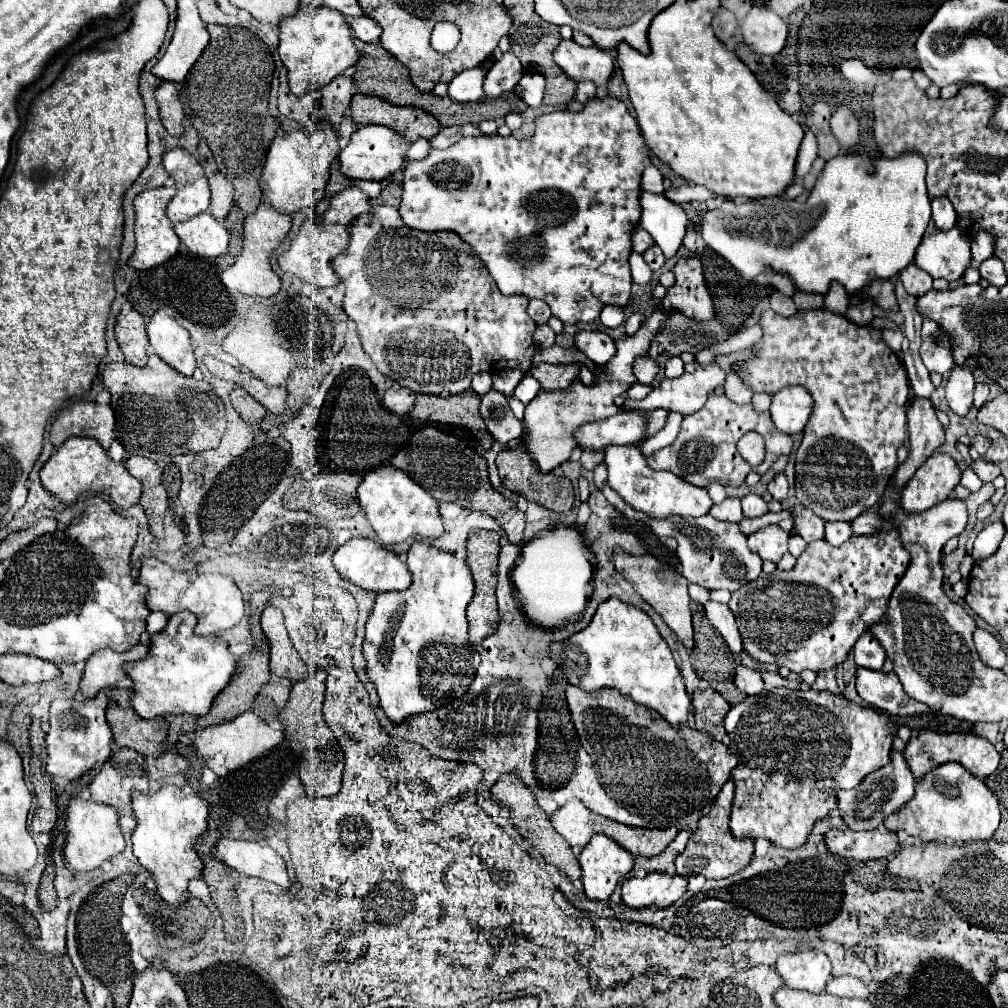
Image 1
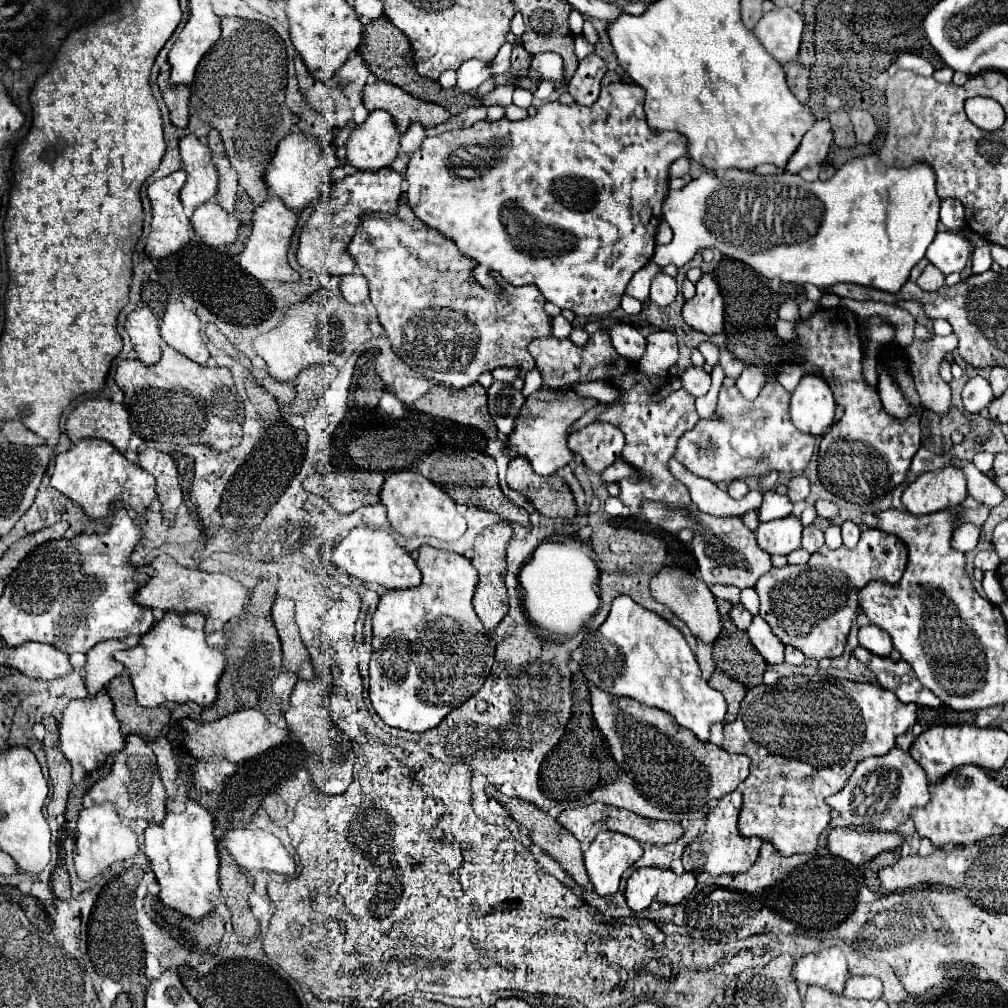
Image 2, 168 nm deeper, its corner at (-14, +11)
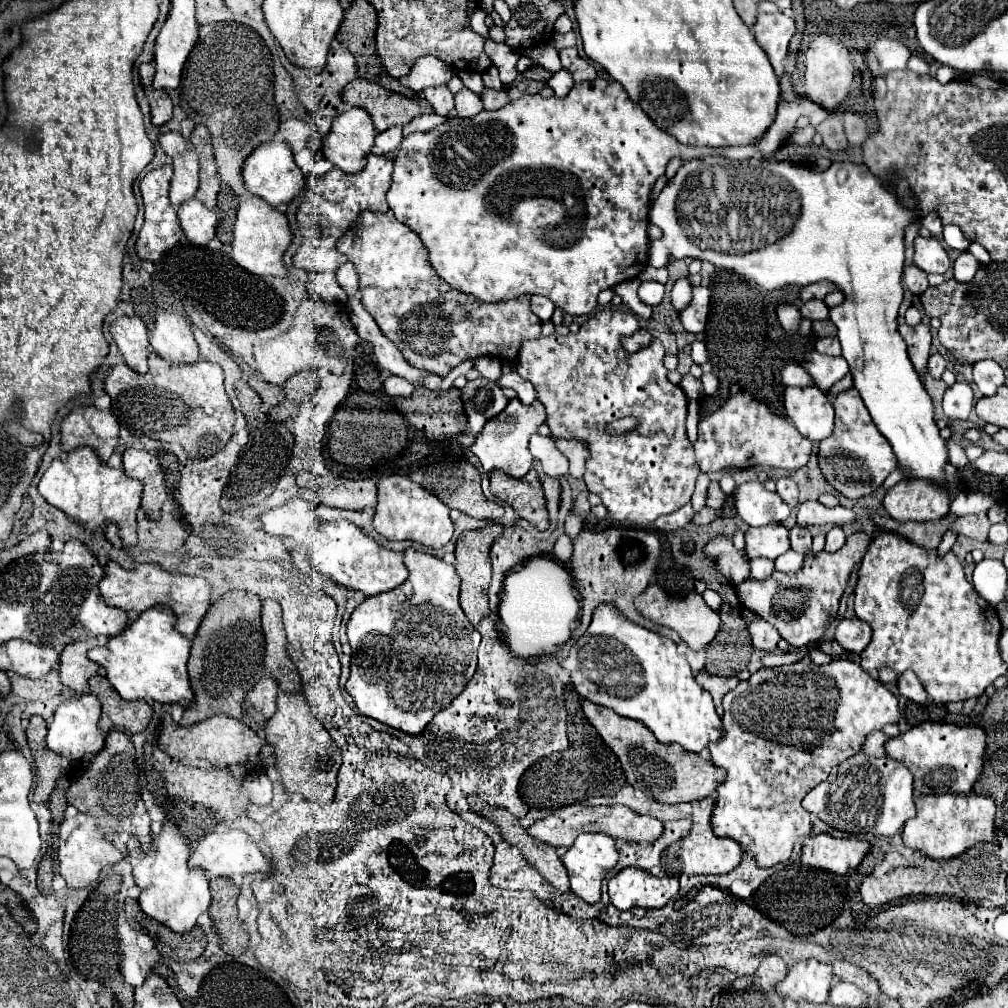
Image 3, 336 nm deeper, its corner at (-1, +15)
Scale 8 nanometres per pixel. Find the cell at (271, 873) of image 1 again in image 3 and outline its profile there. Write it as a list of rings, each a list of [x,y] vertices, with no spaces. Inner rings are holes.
[[[236,829],[226,831],[226,833],[208,833],[194,847],[188,865],[190,865],[190,869],[200,867],[202,871],[206,871],[208,879],[248,875],[248,873],[268,873],[270,871],[268,859],[262,855],[258,845],[252,839],[250,841],[248,839],[250,839],[250,835],[246,835],[244,831],[236,831]]]

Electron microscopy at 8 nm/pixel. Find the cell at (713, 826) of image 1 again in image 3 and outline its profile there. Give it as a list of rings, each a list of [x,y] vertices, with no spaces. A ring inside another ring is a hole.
[[[704,797],[700,801],[690,803],[692,805],[692,829],[688,833],[688,837],[676,841],[674,845],[670,845],[664,851],[664,871],[670,877],[680,877],[682,873],[686,875],[726,875],[730,873],[742,857],[742,847],[734,841],[734,839],[720,839],[718,835],[714,835],[714,831],[710,829],[710,815],[714,809],[714,797]]]

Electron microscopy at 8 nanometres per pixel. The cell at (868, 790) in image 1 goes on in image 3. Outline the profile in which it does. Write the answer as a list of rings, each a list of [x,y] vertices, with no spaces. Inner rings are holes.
[[[856,753],[854,757],[834,767],[828,779],[804,797],[802,807],[810,815],[822,819],[832,829],[850,835],[892,837],[902,829],[908,819],[916,815],[912,795],[912,777],[906,765],[888,757],[878,759],[868,757],[864,753]]]

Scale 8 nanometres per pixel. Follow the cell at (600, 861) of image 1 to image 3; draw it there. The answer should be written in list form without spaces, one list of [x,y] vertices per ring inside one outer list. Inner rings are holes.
[[[582,833],[576,837],[572,847],[562,855],[562,863],[568,871],[570,891],[586,903],[598,903],[600,901],[600,883],[606,877],[606,873],[618,863],[618,849],[616,849],[614,839],[608,835]]]

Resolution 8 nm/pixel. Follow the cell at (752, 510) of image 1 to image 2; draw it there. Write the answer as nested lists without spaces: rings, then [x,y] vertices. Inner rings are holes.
[[[765,491],[763,493],[763,503],[759,507],[759,519],[761,521],[771,521],[779,517],[791,515],[793,503],[789,501],[787,495],[779,495],[777,491]]]

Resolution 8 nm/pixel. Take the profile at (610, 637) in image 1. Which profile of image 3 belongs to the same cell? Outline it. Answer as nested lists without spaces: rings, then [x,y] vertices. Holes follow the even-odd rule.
[[[598,605],[598,609],[594,609],[594,617],[588,631],[576,641],[568,659],[562,661],[562,667],[570,671],[572,685],[582,699],[612,709],[622,717],[630,717],[644,723],[664,745],[678,743],[692,753],[700,753],[708,747],[710,741],[720,741],[722,737],[722,721],[716,715],[712,697],[694,681],[686,657],[678,655],[676,651],[676,643],[668,637],[662,637],[640,625],[630,623],[622,615],[618,615],[614,605]]]

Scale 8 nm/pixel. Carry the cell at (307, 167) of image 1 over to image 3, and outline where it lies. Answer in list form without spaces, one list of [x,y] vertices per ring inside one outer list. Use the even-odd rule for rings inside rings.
[[[282,141],[262,143],[258,149],[254,149],[254,153],[250,153],[250,157],[244,161],[242,177],[244,177],[246,189],[252,195],[258,195],[264,201],[268,201],[272,207],[290,203],[300,193],[300,189],[304,187],[304,175],[298,169],[298,165],[294,163],[290,145],[282,143]]]

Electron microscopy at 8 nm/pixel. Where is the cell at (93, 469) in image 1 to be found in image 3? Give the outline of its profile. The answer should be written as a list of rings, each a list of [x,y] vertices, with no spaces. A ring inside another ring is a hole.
[[[74,449],[68,453],[66,461],[54,459],[38,483],[40,495],[56,509],[66,513],[70,519],[82,523],[86,529],[96,531],[106,523],[118,527],[118,535],[126,549],[138,543],[136,537],[136,511],[140,507],[142,485],[136,479],[126,477],[122,469],[112,469],[106,463],[98,461],[98,455],[92,449]]]

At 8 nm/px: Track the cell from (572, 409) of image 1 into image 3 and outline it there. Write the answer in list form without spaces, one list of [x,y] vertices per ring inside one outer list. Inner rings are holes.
[[[510,399],[510,403],[506,405],[506,409],[502,413],[498,413],[490,421],[486,421],[482,433],[476,435],[476,441],[472,443],[470,451],[480,459],[482,469],[486,473],[498,469],[510,477],[520,479],[530,471],[532,461],[534,461],[528,451],[528,439],[532,433],[538,431],[538,427],[545,421],[545,407],[538,400],[531,405],[522,405],[518,399]]]

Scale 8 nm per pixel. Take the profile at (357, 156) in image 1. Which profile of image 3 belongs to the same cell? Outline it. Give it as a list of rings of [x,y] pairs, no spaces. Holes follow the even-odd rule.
[[[352,107],[348,111],[340,113],[338,117],[334,117],[330,133],[322,137],[322,157],[328,159],[334,167],[338,167],[346,173],[358,173],[366,165],[366,155],[370,153],[370,149],[374,145],[376,133],[378,131],[374,129],[374,123],[370,121],[370,115],[364,109]]]

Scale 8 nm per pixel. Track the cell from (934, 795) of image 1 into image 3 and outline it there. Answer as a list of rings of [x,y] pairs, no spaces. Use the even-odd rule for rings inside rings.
[[[920,795],[916,799],[916,811],[918,815],[906,821],[902,829],[904,845],[912,851],[922,851],[934,861],[948,861],[978,843],[994,841],[996,805],[986,795]]]

